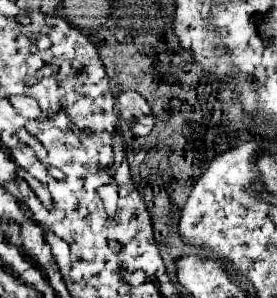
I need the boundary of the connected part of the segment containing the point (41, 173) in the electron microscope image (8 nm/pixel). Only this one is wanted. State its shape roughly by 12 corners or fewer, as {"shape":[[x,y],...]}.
{"shape":[[37,160],[30,174],[43,184],[52,182],[46,167]]}

